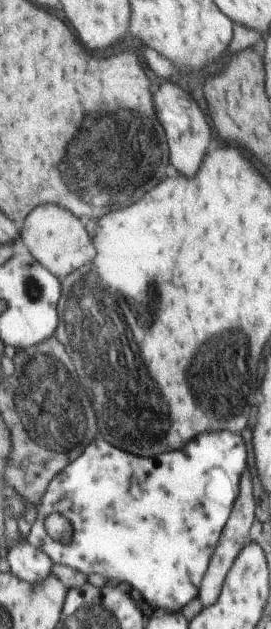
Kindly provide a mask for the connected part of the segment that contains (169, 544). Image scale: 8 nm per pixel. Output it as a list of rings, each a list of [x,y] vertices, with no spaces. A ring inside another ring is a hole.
[[[228,430],[202,433],[196,442],[187,442],[182,450],[164,452],[152,458],[132,456],[110,446],[102,438],[93,439],[82,454],[51,478],[36,506],[37,517],[25,540],[44,551],[54,564],[64,564],[86,576],[98,574],[109,584],[114,584],[114,580],[130,584],[130,588],[148,598],[147,603],[155,608],[155,612],[180,611],[199,593],[203,574],[226,528],[235,498],[239,496],[240,475],[249,467],[244,454],[246,450],[240,434]],[[52,512],[68,519],[72,527],[68,544],[52,541],[44,531],[42,522]]]

